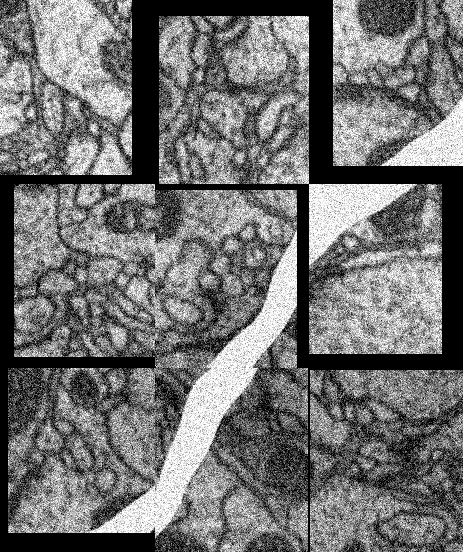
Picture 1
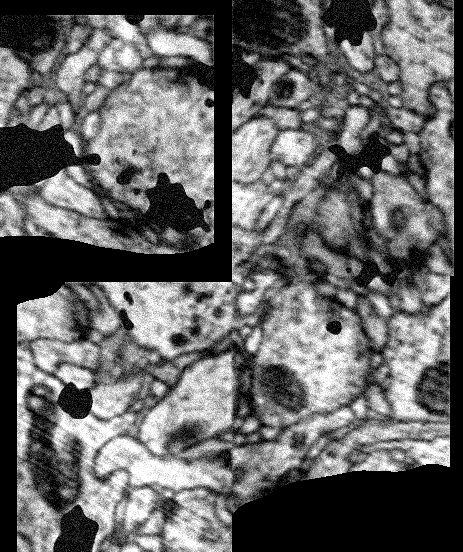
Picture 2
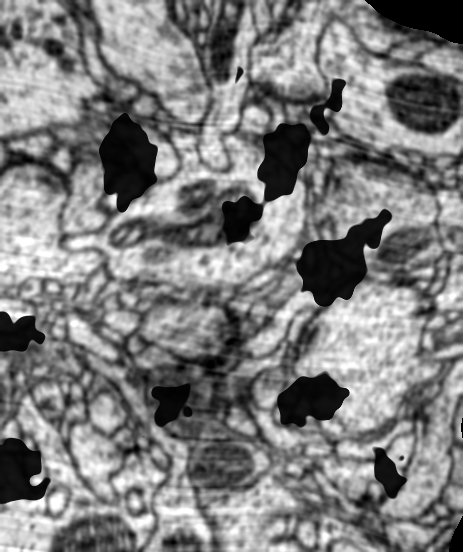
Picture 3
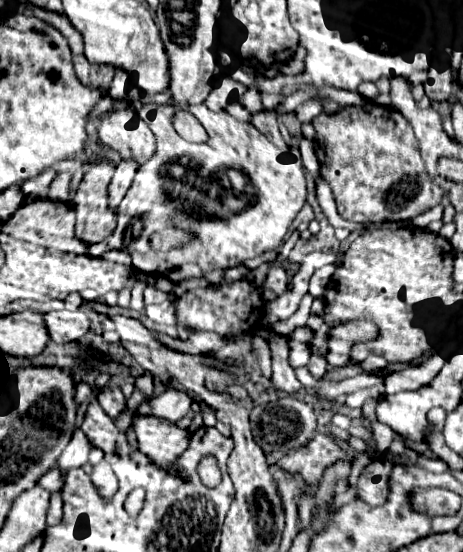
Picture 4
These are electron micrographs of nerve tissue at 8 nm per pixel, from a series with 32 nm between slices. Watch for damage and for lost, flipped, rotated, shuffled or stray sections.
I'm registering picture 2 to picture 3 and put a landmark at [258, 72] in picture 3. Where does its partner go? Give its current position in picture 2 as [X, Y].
[185, 502]

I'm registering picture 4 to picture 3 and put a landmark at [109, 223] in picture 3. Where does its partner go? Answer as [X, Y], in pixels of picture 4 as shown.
[114, 225]

